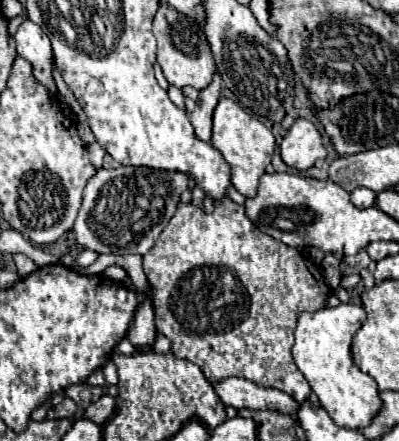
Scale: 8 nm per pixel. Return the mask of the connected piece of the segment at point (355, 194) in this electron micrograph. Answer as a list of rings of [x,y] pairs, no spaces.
[[[354,189],[350,193],[350,201],[356,205],[356,207],[374,207],[376,205],[376,193],[370,191],[370,189]]]

